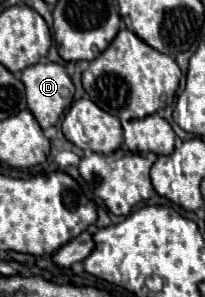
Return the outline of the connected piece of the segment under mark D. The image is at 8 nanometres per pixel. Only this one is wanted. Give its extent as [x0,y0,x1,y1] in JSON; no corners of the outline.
[22,62,74,130]

